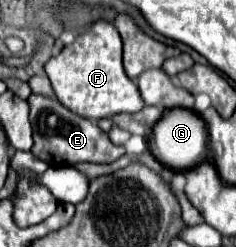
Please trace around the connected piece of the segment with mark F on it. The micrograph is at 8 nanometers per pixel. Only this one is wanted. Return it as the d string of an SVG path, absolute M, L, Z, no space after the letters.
M96 21L88 33L66 45L58 57L46 63L46 75L58 101L72 113L86 119L104 119L116 113L138 113L144 101L132 79L122 69L122 41L116 27L108 21Z

